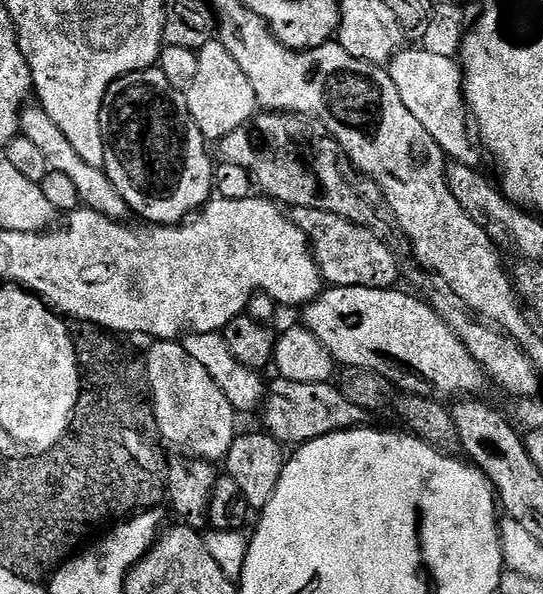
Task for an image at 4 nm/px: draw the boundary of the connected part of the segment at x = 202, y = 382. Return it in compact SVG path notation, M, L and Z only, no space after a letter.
M160 340L152 345L145 355L145 363L160 437L168 445L176 444L179 447L176 449L194 456L196 460L226 461L237 435L235 407L229 398L225 398L221 386L209 378L209 370L205 370L201 362L189 358L182 343Z

